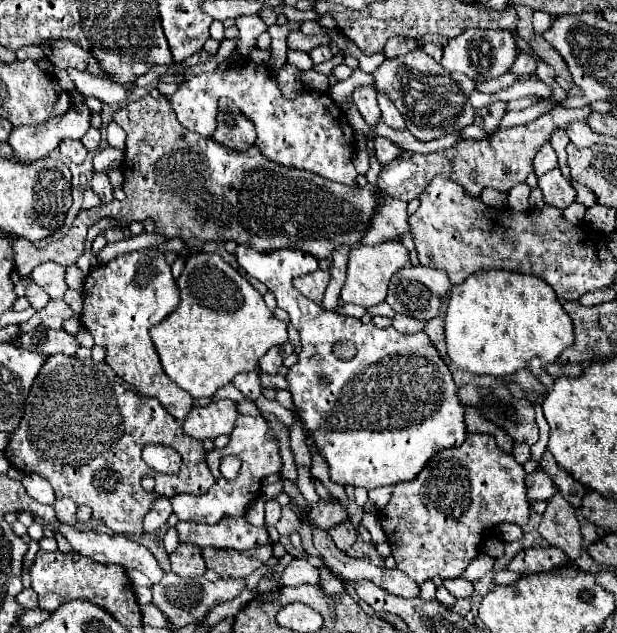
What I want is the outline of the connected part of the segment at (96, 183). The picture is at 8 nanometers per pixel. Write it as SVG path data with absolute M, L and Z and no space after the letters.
M94 172L92 176L92 182L90 182L92 190L102 198L102 202L110 202L112 200L112 184L110 184L110 178L106 172Z

